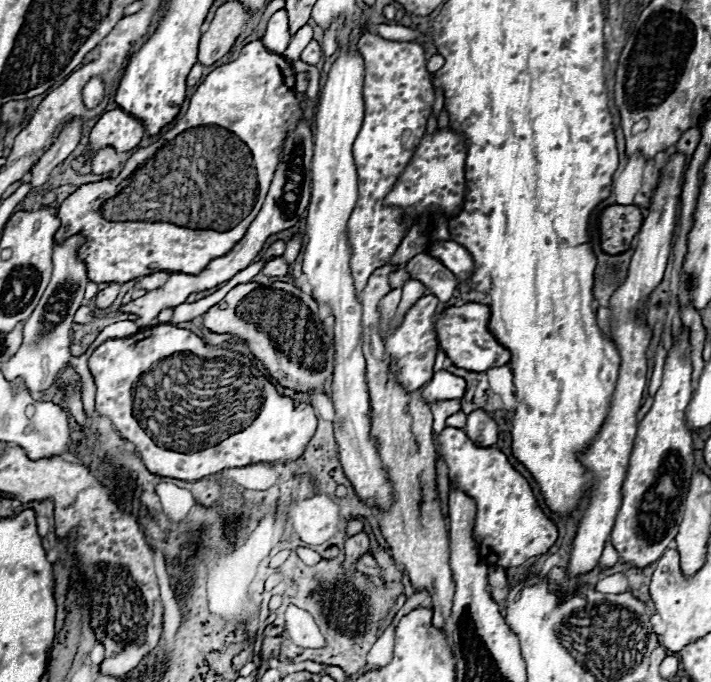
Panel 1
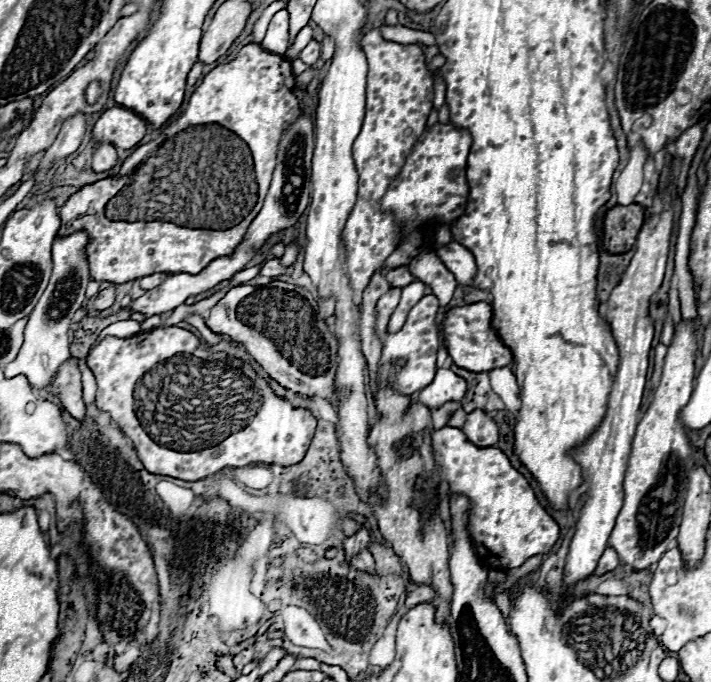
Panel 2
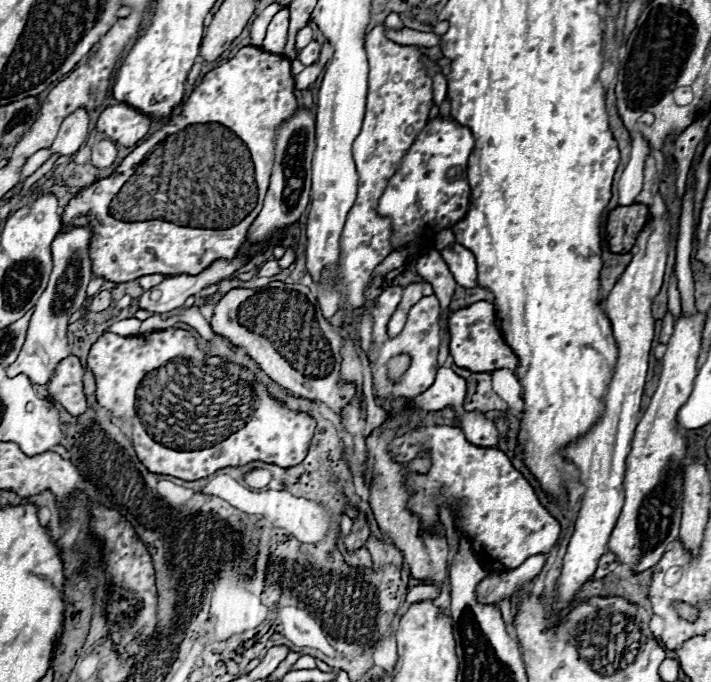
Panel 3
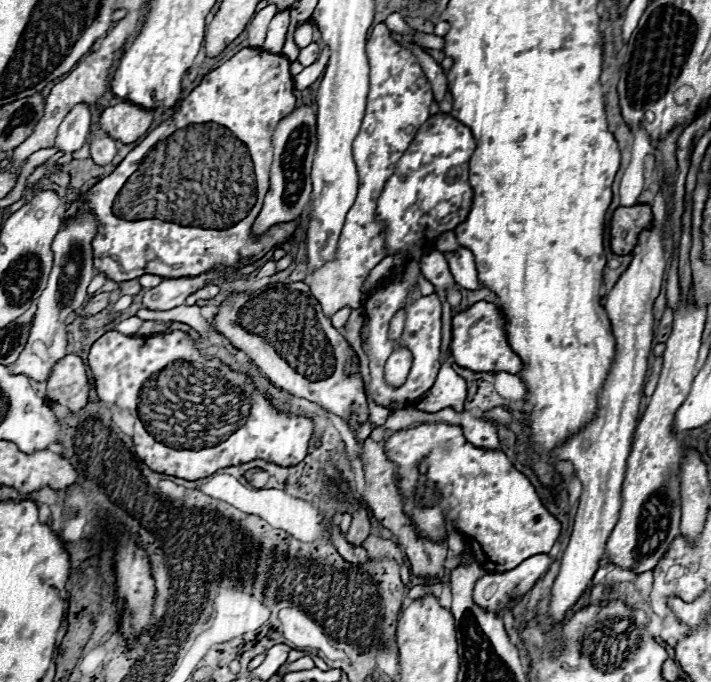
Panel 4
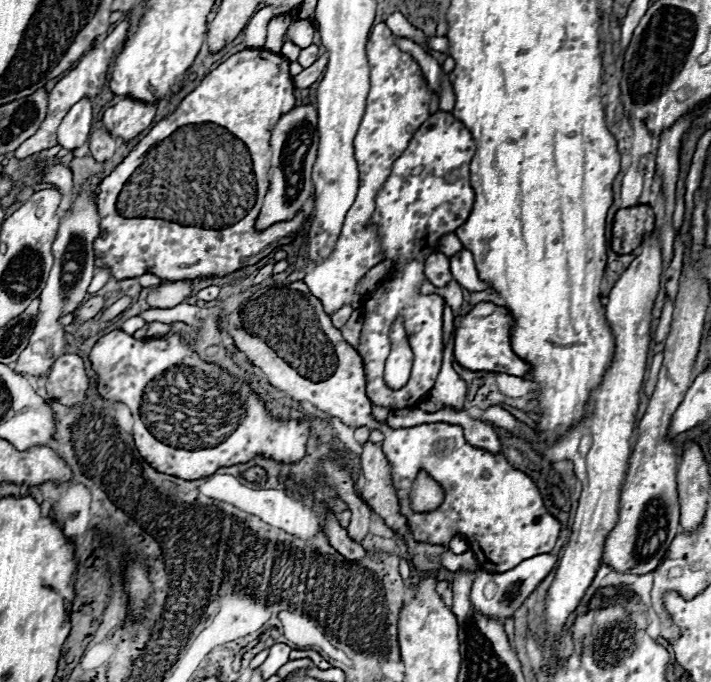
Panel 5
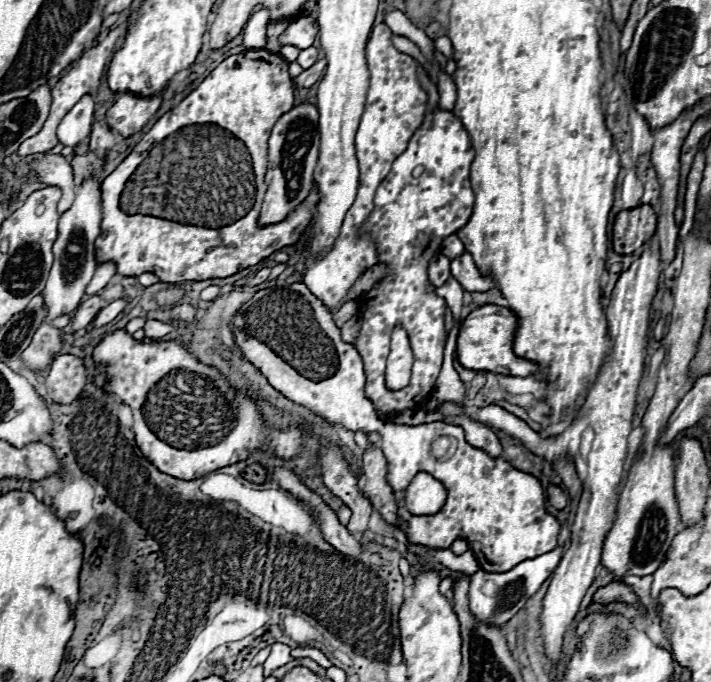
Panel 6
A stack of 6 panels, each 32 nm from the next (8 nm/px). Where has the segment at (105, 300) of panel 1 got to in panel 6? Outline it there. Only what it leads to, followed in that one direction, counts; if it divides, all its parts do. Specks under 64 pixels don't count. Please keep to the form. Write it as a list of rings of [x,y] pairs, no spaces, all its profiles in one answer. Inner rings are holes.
[[[90,296],[88,300],[84,300],[84,302],[76,308],[76,312],[72,312],[72,322],[70,322],[72,330],[76,332],[76,330],[84,328],[88,322],[92,322],[92,320],[96,318],[96,314],[98,314],[104,306],[106,306],[106,302],[104,302],[100,296]]]

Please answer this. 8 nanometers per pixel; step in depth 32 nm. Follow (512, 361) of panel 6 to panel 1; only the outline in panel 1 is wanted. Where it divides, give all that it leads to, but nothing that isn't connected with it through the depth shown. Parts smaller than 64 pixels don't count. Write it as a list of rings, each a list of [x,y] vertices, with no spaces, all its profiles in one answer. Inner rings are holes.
[[[468,302],[462,306],[448,306],[436,320],[436,340],[446,356],[452,360],[454,366],[472,370],[472,372],[486,372],[494,366],[506,366],[510,360],[508,350],[488,332],[490,308],[484,304]]]

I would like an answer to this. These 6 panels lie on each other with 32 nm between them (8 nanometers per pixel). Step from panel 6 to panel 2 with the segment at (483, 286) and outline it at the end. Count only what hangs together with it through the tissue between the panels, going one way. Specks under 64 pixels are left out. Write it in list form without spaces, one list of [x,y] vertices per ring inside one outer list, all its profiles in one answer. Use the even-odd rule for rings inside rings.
[[[450,242],[446,246],[440,246],[434,250],[436,256],[446,264],[446,268],[456,276],[458,284],[472,284],[472,278],[476,274],[476,264],[474,264],[474,256],[460,246],[458,242]]]

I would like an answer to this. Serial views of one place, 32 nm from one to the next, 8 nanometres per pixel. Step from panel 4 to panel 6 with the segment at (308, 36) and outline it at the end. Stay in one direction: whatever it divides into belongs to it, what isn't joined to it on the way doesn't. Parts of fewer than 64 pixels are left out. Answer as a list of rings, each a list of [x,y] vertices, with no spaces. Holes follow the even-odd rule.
[[[306,16],[306,18],[300,18],[300,20],[294,20],[286,30],[284,34],[280,36],[280,42],[282,44],[292,44],[292,46],[298,46],[300,50],[304,48],[310,48],[314,38],[318,34],[318,24],[314,18]]]

